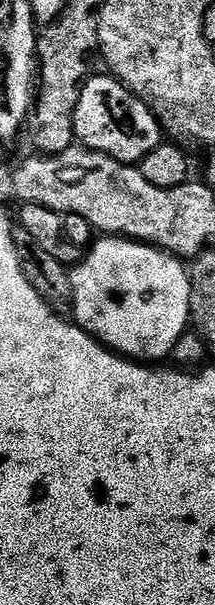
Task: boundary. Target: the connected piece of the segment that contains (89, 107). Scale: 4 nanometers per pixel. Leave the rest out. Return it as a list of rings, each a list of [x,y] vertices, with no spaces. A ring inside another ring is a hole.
[[[113,75],[105,76],[91,76],[84,91],[80,91],[80,103],[76,103],[74,112],[74,140],[85,148],[100,151],[126,165],[140,163],[148,151],[163,144],[163,127],[150,107],[127,85]]]

